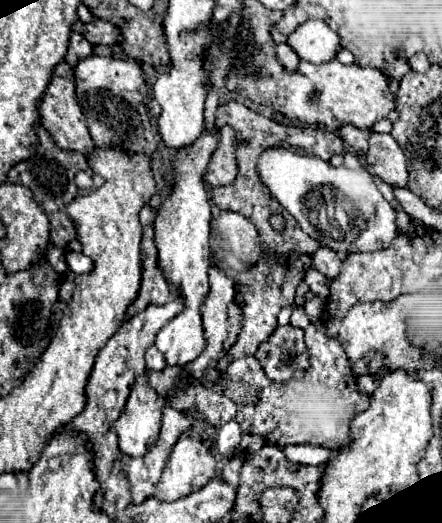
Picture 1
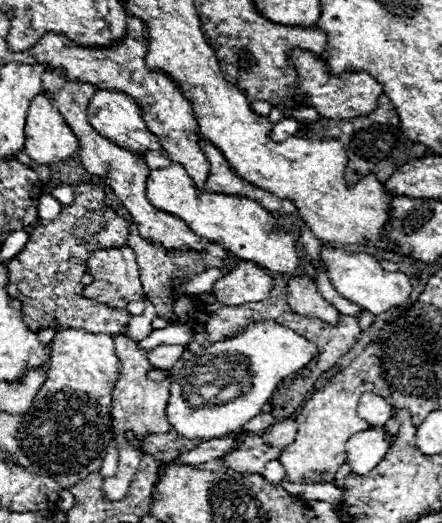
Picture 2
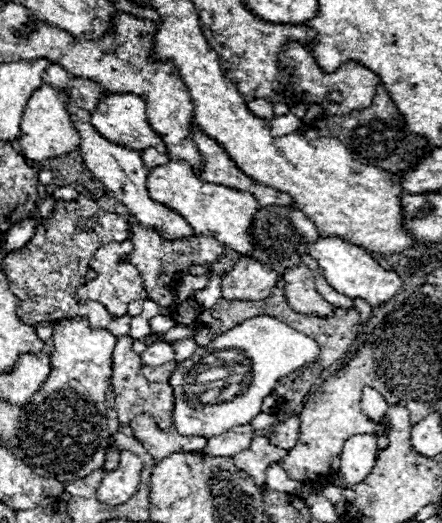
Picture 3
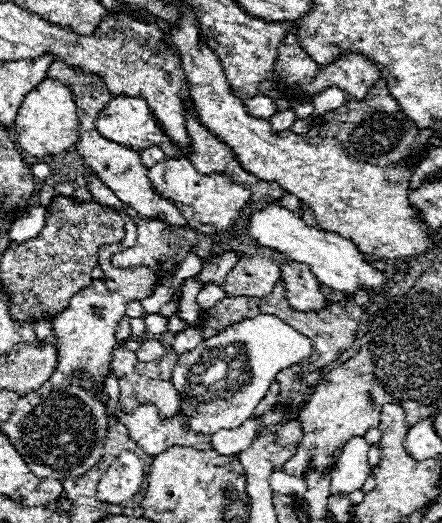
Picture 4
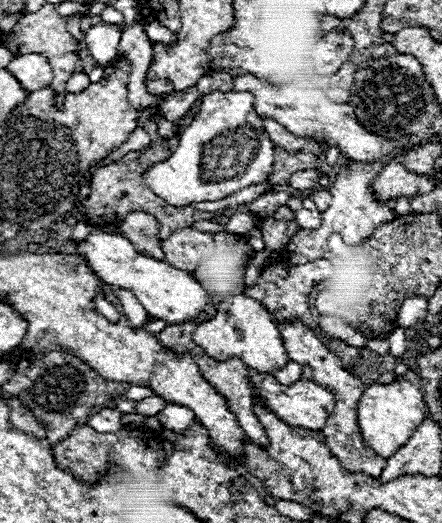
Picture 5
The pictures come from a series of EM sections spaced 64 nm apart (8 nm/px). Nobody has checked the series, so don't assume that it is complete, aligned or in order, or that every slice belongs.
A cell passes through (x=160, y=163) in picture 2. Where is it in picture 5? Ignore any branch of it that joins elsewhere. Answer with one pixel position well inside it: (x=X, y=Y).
(x=291, y=371)

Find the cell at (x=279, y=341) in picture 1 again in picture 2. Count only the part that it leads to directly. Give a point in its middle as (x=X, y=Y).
(x=117, y=278)

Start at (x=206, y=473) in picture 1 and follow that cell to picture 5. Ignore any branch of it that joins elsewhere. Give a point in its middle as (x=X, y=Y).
(x=388, y=413)

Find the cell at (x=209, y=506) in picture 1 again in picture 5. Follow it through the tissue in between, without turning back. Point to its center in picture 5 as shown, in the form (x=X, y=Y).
(x=421, y=454)

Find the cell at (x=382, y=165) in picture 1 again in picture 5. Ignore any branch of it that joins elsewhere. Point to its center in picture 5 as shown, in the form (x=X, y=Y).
(x=205, y=8)

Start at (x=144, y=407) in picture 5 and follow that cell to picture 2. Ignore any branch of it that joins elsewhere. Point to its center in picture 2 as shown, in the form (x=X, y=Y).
(x=287, y=127)

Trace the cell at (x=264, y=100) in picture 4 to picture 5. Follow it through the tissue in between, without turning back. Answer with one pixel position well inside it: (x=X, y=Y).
(x=176, y=417)

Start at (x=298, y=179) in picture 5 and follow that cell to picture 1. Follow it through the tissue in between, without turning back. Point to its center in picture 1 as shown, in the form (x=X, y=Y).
(x=327, y=259)

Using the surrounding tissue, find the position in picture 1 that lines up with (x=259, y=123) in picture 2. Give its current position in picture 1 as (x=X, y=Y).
(x=80, y=288)

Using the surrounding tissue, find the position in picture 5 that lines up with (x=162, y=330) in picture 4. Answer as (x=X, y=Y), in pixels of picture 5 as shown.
(x=283, y=196)

